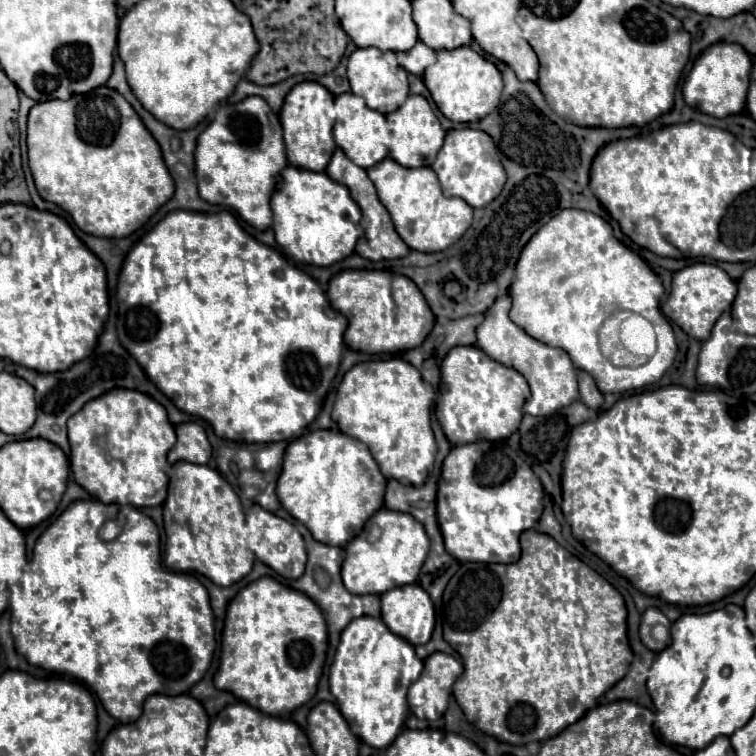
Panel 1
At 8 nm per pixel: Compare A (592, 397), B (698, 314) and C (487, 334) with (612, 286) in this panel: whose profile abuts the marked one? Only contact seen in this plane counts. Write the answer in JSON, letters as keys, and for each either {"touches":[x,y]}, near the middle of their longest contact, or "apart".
{"A":{"touches":[593,377]},"B":{"touches":[663,314]},"C":{"touches":[536,338]}}

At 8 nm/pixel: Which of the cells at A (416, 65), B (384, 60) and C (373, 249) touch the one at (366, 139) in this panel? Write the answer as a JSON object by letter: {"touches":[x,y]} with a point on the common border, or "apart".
{"A":"apart","B":{"touches":[366,103]},"C":{"touches":[352,160]}}

